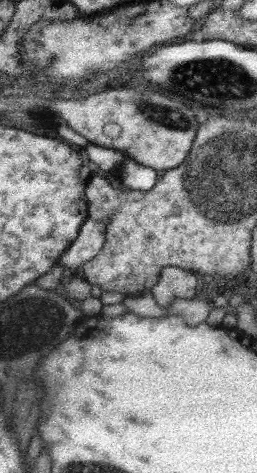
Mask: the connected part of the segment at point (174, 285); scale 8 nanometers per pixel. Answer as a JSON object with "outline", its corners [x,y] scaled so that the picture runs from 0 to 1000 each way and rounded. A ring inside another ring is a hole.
{"outline":[[[638,564],[619,592],[580,613],[615,647],[650,651],[681,630],[747,632],[767,626],[770,586],[685,564]]]}

